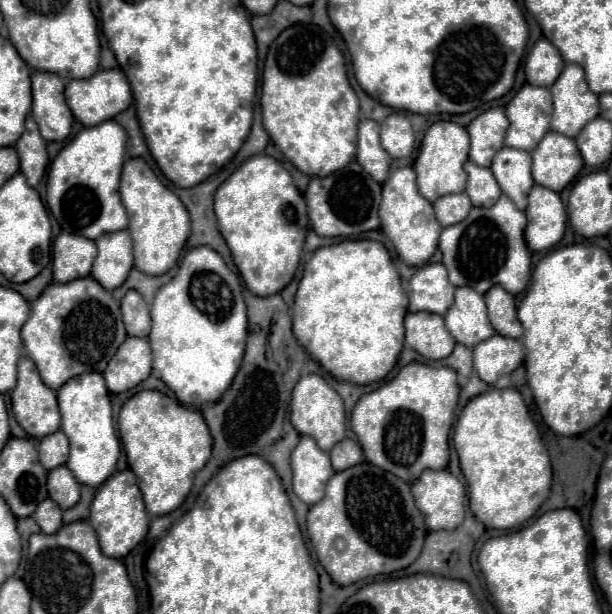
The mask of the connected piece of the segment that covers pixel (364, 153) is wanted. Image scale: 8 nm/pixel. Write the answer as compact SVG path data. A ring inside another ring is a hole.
M362 118L358 124L358 152L356 160L376 182L384 182L390 172L392 156L384 152L380 144L380 124L368 118Z

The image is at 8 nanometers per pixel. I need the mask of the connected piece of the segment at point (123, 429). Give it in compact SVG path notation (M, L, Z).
M140 390L122 404L118 432L128 466L138 478L148 514L162 516L176 510L188 496L196 472L208 462L212 452L212 436L202 414L184 408L162 392Z

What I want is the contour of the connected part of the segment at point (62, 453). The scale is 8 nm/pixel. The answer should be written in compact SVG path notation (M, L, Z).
M54 432L44 436L38 442L38 456L40 456L40 464L46 470L52 470L60 464L64 464L68 460L68 438L64 436L64 432Z

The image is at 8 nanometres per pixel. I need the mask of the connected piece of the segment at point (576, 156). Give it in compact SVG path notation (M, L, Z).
M548 132L540 144L532 150L532 178L536 184L552 188L554 192L564 190L580 172L582 168L582 156L576 148L576 142L564 134L558 132Z

